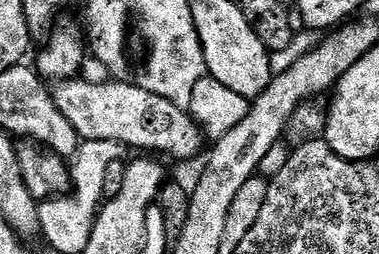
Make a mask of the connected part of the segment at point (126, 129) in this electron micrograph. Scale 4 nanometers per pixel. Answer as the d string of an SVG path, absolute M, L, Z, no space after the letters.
M80 77L68 78L52 87L55 107L71 122L81 140L86 142L118 142L137 152L154 152L156 155L170 154L173 158L193 158L201 150L203 131L188 110L171 104L163 96L145 90L139 84L133 86L129 80L109 80L113 82L81 82Z

